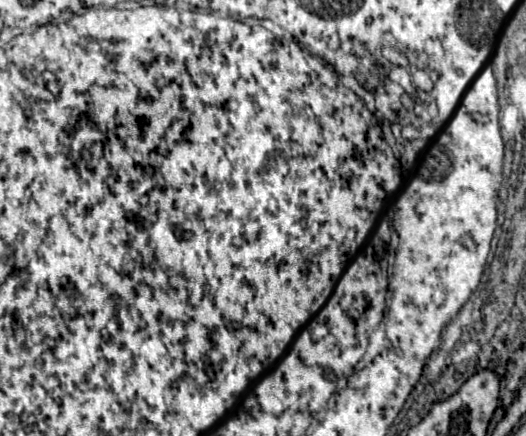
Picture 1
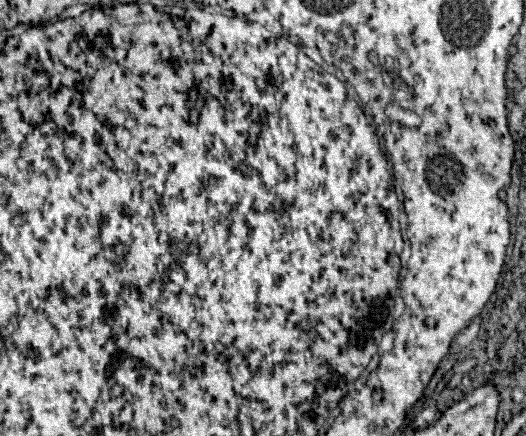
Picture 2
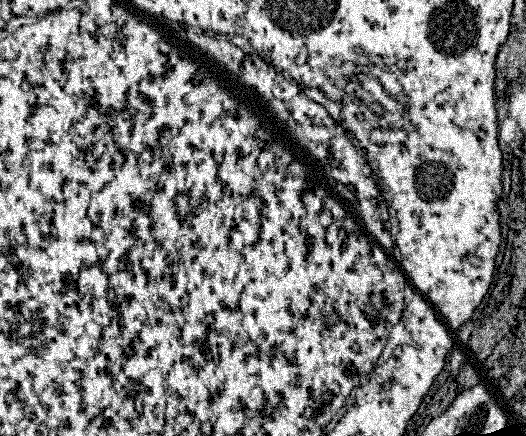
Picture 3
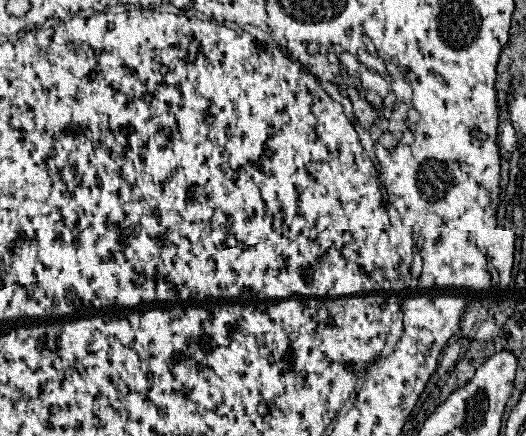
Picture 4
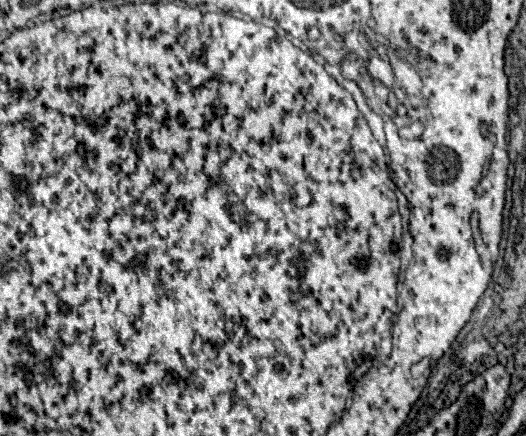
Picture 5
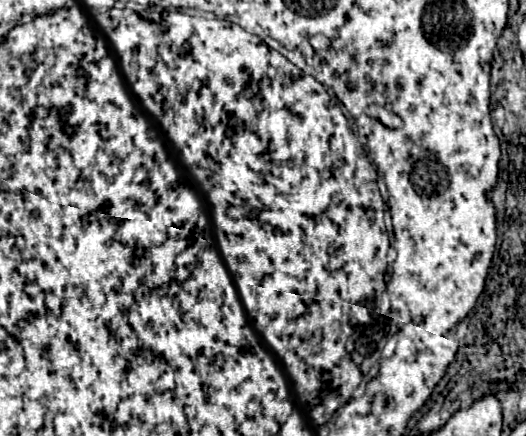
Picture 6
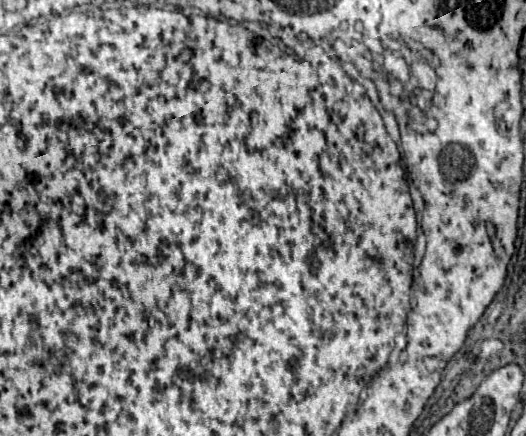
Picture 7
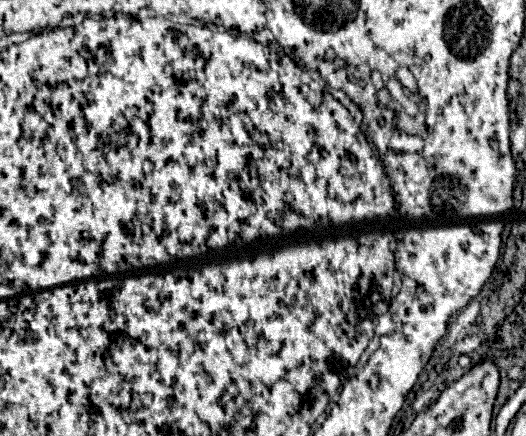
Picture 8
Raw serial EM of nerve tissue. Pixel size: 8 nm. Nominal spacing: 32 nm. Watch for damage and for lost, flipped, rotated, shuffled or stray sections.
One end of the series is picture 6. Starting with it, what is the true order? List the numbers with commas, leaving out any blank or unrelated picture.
6, 2, 8, 3, 1, 4, 7, 5

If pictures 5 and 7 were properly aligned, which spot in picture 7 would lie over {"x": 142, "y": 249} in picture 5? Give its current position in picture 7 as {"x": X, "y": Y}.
{"x": 156, "y": 245}

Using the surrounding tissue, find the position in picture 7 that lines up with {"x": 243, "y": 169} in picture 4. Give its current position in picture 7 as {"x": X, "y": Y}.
{"x": 266, "y": 150}

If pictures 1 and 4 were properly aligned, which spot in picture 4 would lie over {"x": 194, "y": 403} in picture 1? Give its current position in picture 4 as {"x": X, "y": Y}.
{"x": 190, "y": 379}

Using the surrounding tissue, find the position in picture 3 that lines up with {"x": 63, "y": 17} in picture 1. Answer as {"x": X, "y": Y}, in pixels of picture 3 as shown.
{"x": 70, "y": 4}

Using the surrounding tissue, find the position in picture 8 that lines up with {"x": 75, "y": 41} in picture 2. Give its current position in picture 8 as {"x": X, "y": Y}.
{"x": 76, "y": 51}

